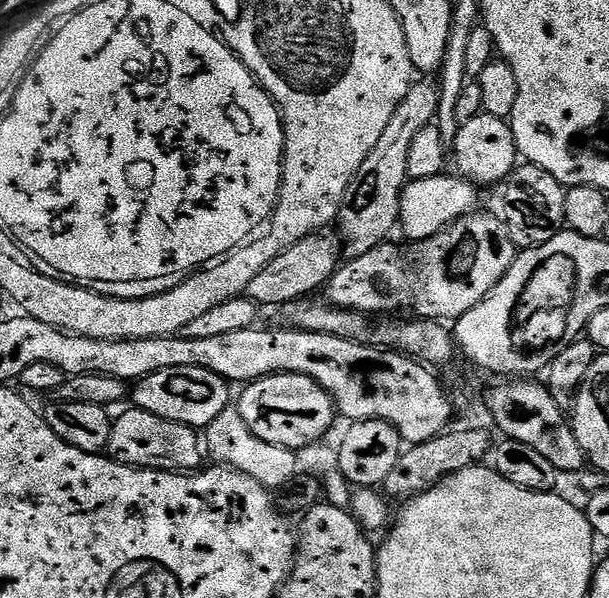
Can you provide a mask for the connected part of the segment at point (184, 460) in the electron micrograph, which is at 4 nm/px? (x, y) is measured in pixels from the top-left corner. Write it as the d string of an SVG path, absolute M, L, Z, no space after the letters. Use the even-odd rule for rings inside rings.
M122 409L122 414L113 418L108 457L122 462L124 466L138 466L141 470L170 470L172 474L202 469L203 442L200 437L197 439L198 431L194 427L163 420L146 410L128 409Z

